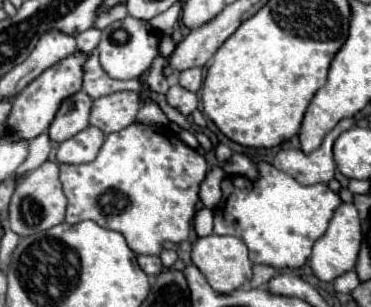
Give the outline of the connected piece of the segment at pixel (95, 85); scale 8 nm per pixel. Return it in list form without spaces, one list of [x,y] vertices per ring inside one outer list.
[[[96,52],[88,56],[82,70],[84,70],[82,88],[86,90],[86,94],[90,98],[100,98],[100,96],[106,96],[106,94],[112,94],[112,92],[118,92],[118,90],[142,90],[142,80],[140,78],[134,78],[134,80],[128,80],[128,82],[120,82],[120,80],[110,78],[102,70]]]

